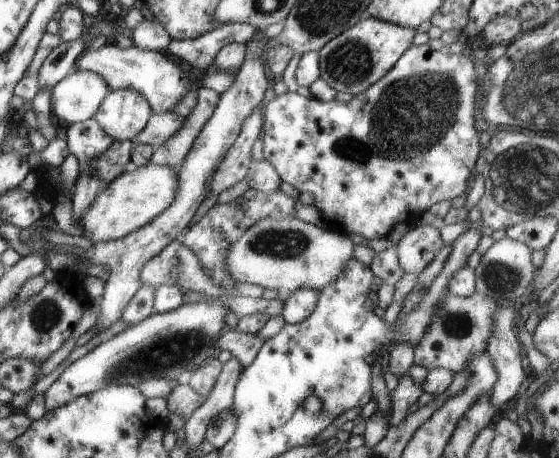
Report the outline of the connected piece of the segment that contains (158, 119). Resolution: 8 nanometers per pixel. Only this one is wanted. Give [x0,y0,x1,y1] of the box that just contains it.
[129,112,183,149]

